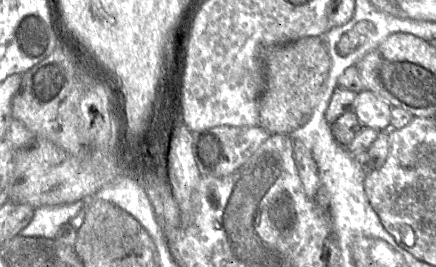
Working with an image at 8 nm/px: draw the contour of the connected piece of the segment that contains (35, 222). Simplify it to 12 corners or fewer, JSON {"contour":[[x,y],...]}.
{"contour":[[85,200],[37,208],[20,235],[54,239]]}

